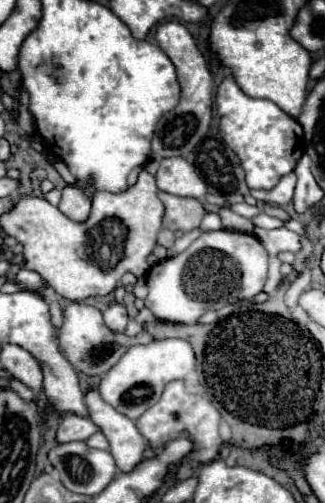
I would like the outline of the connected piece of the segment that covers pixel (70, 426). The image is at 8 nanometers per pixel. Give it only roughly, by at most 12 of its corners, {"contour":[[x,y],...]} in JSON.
{"contour":[[66,415],[58,443],[86,441],[98,427],[88,417]]}

